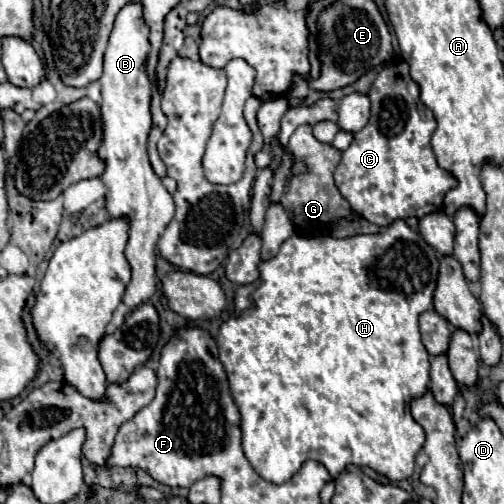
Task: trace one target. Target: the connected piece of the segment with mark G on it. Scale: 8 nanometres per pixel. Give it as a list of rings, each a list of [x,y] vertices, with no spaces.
[[[300,126],[290,138],[288,150],[292,152],[294,158],[298,158],[302,164],[306,164],[306,172],[298,174],[290,180],[288,192],[282,196],[280,204],[288,212],[296,234],[302,236],[312,236],[312,234],[330,234],[336,238],[346,238],[354,234],[376,234],[382,232],[380,226],[370,224],[364,220],[360,214],[356,214],[350,204],[342,198],[342,194],[334,186],[334,170],[342,158],[342,152],[336,150],[332,144],[324,144],[314,138],[310,126]]]

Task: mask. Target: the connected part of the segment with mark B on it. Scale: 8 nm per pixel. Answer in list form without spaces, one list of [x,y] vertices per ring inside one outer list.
[[[128,2],[118,12],[104,54],[104,74],[100,78],[104,142],[98,154],[106,162],[106,170],[102,174],[102,180],[108,186],[106,210],[110,218],[118,218],[118,216],[130,218],[130,240],[126,244],[126,260],[132,268],[132,280],[126,286],[126,294],[124,294],[124,304],[130,310],[140,306],[154,294],[156,242],[174,214],[172,194],[162,186],[162,180],[154,174],[146,152],[148,134],[152,130],[152,114],[150,114],[152,86],[146,72],[146,62],[152,44],[150,44],[150,26],[146,24],[142,12],[144,6],[140,2]]]

